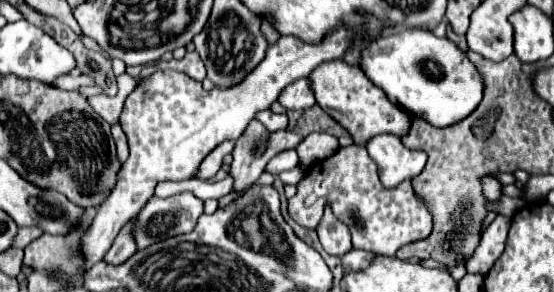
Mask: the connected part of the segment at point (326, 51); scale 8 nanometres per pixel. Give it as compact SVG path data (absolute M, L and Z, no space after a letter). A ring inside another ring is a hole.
M344 28L328 34L328 38L318 44L304 42L294 36L280 36L278 42L268 48L266 58L256 66L256 70L252 70L244 82L234 88L212 88L206 92L200 82L176 70L158 70L140 86L136 86L120 114L120 126L128 138L130 156L120 166L116 186L100 204L92 228L80 242L86 268L104 258L122 226L130 222L154 194L156 184L164 180L192 178L210 150L214 150L224 140L236 142L236 138L244 134L254 114L258 110L270 108L270 104L278 100L280 92L288 84L306 78L322 62L342 58L352 48L352 44L354 36Z

